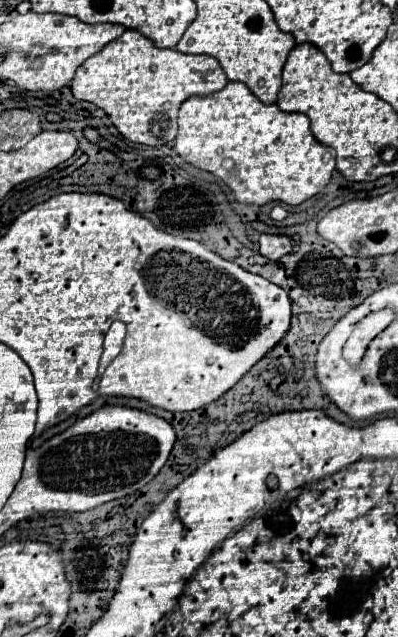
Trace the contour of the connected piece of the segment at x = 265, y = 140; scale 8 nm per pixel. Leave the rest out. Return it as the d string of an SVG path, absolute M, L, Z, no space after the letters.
M229 81L219 93L193 97L181 105L175 151L193 167L219 177L231 189L235 201L245 205L267 205L271 201L299 205L321 193L335 169L335 157L329 147L315 141L309 129L309 119L303 113L283 113L277 105L265 105L249 93L243 83L233 81Z

